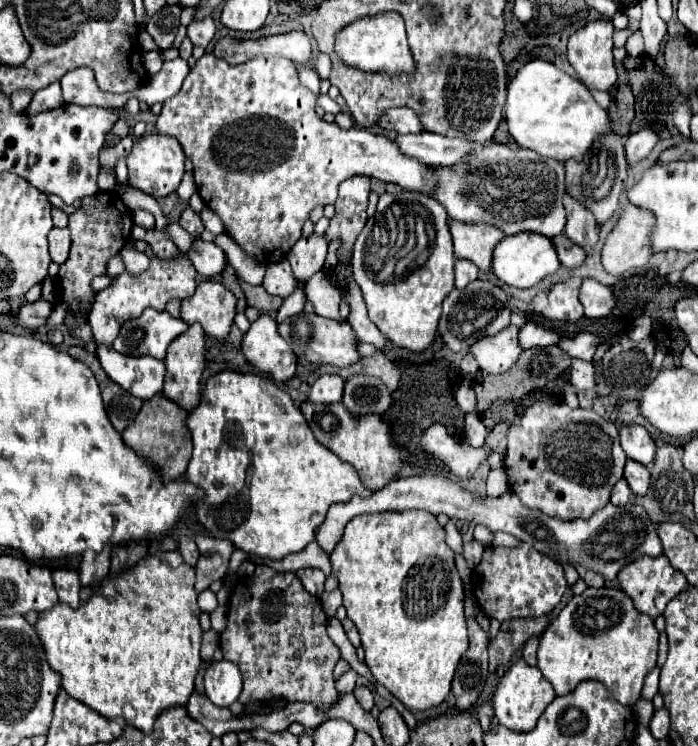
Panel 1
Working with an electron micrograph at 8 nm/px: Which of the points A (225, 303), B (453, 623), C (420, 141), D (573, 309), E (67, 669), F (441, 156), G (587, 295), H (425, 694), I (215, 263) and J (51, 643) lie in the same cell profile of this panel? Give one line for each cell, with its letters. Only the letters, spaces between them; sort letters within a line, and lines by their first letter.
A
B H
C F
D
E J
G
I

